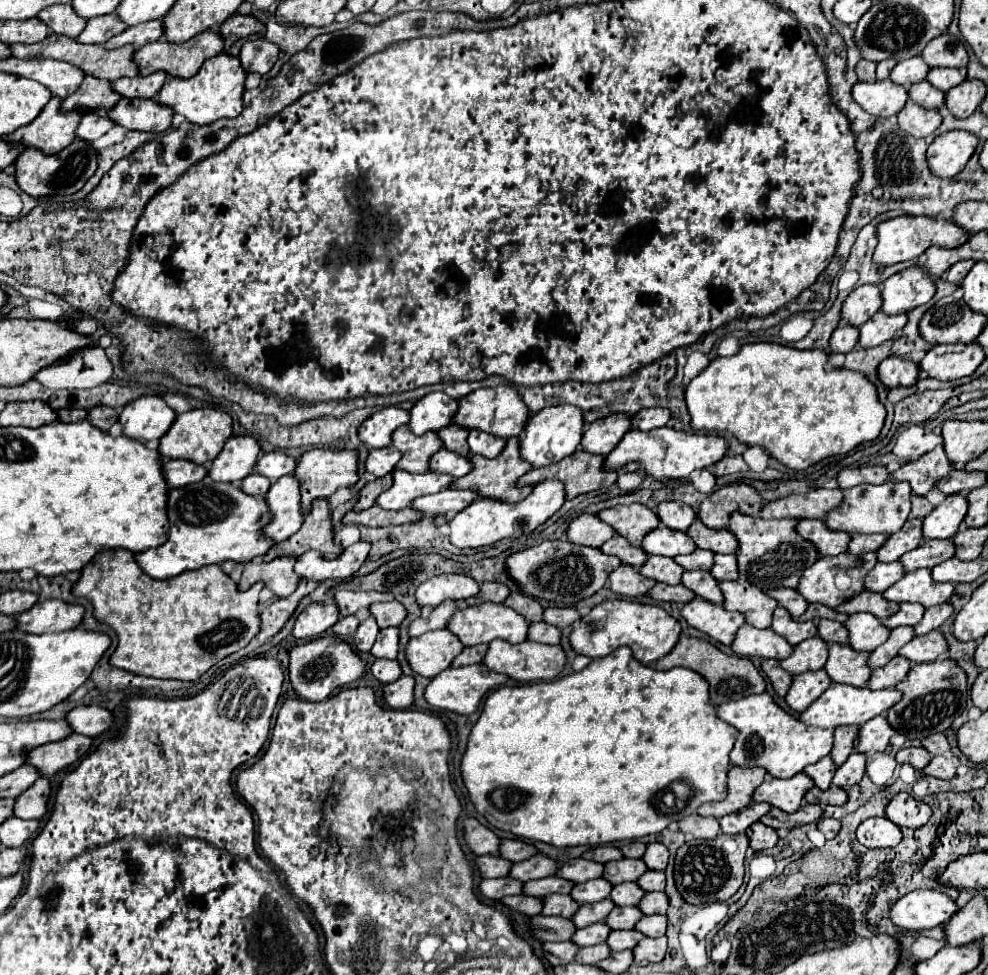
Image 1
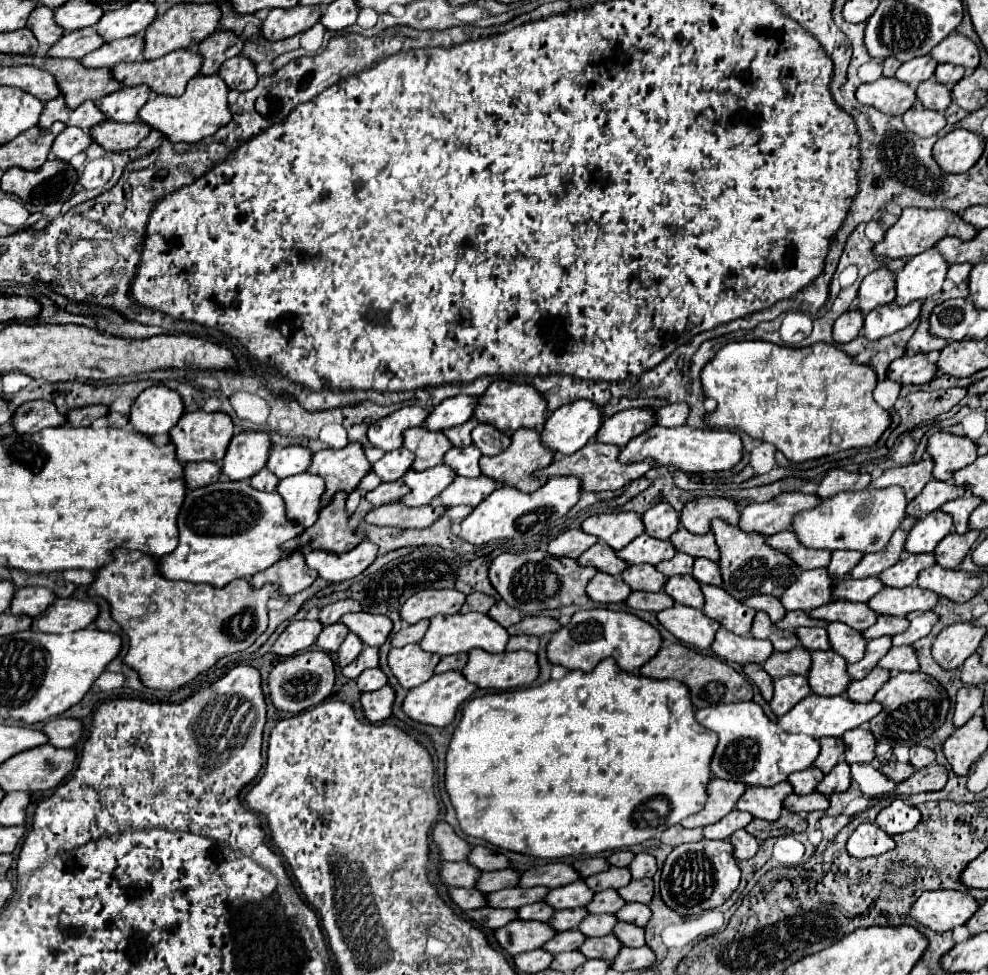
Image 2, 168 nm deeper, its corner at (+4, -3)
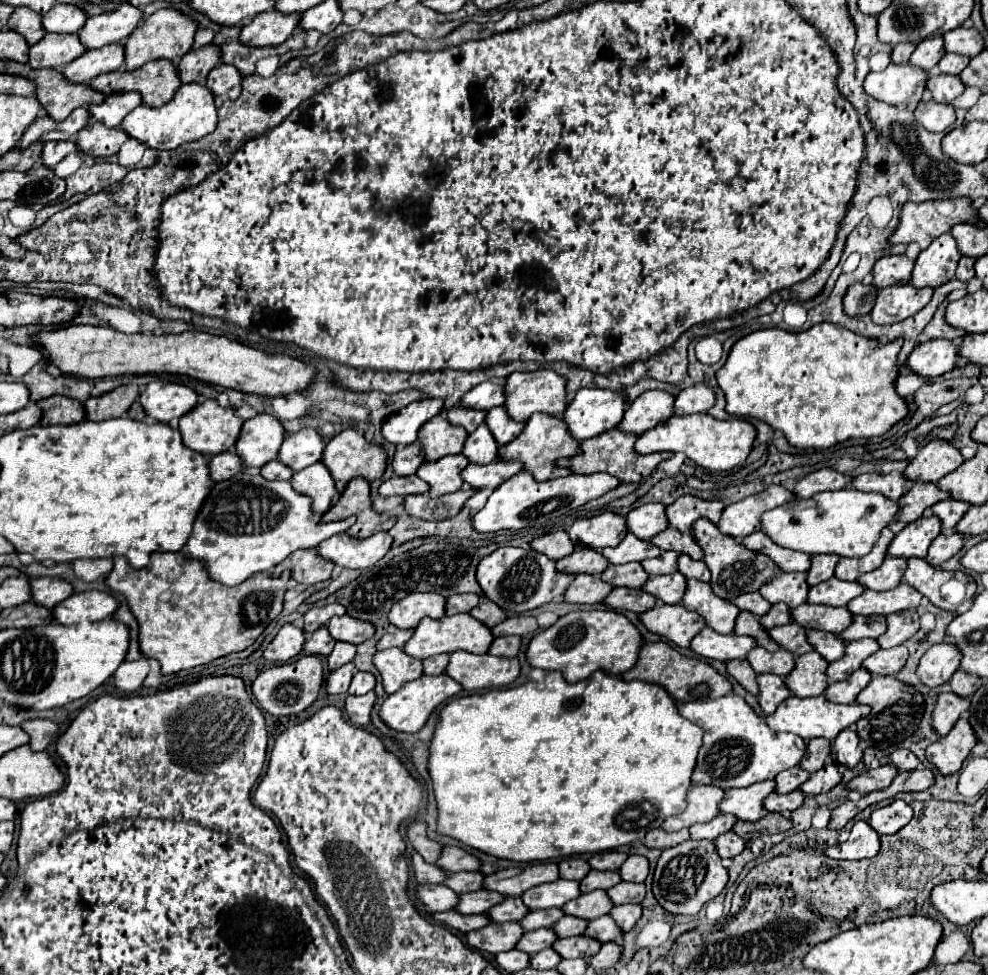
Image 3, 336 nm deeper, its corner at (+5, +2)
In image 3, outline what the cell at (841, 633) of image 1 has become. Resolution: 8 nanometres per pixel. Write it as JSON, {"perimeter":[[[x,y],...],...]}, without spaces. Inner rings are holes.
{"perimeter":[[[788,623],[782,625],[778,629],[770,629],[768,635],[786,651],[794,653],[794,655],[802,655],[810,651],[810,645],[806,641],[806,629],[802,629],[802,625],[798,623]]]}

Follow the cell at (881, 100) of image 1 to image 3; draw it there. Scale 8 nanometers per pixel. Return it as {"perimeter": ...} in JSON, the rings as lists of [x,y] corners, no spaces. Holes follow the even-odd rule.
{"perimeter":[[[890,63],[884,71],[868,73],[864,89],[878,101],[888,105],[918,105],[926,89],[928,73],[914,65]]]}

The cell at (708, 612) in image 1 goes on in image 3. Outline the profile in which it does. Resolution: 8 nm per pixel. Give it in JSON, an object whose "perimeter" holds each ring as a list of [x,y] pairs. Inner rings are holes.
{"perimeter":[[[660,603],[654,609],[640,615],[642,625],[654,633],[662,635],[678,647],[688,647],[690,641],[706,627],[698,613],[686,611],[682,605]]]}

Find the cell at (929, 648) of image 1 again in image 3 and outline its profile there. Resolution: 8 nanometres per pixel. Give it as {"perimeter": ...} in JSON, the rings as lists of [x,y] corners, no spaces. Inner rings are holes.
{"perimeter":[[[904,645],[894,649],[878,649],[868,659],[864,659],[862,667],[872,675],[896,675],[908,659],[908,649]]]}

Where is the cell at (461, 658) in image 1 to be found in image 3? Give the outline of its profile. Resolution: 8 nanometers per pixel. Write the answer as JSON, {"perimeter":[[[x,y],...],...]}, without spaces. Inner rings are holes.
{"perimeter":[[[442,653],[442,655],[436,655],[436,657],[424,659],[422,665],[424,665],[426,675],[440,675],[440,673],[444,673],[444,669],[448,665],[448,655]]]}

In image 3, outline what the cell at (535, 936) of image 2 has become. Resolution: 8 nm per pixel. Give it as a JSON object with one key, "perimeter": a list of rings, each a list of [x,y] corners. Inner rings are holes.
{"perimeter":[[[516,921],[510,923],[490,923],[478,931],[466,933],[466,945],[478,951],[486,953],[500,953],[510,951],[518,943],[518,937],[522,937],[522,927]]]}

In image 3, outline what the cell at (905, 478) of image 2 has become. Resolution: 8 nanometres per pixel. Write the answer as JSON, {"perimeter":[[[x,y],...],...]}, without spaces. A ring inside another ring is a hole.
{"perimeter":[[[898,471],[886,473],[886,475],[884,473],[866,473],[866,475],[856,475],[850,485],[852,485],[852,489],[882,493],[884,497],[898,501],[902,497],[902,493],[906,491],[906,477]]]}

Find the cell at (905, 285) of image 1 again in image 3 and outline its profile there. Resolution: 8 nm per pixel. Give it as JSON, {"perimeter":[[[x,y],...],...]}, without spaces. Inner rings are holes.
{"perimeter":[[[950,233],[940,235],[928,249],[920,251],[910,283],[914,287],[940,287],[954,277],[960,257],[962,253],[958,251],[956,239]]]}

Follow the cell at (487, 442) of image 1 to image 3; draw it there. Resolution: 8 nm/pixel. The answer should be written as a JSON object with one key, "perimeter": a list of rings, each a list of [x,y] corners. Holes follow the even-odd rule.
{"perimeter":[[[494,407],[488,411],[488,417],[486,417],[486,425],[488,429],[492,431],[494,439],[498,441],[498,445],[508,445],[514,437],[518,437],[524,429],[524,423],[518,423],[518,421],[512,421],[506,413],[504,407]]]}

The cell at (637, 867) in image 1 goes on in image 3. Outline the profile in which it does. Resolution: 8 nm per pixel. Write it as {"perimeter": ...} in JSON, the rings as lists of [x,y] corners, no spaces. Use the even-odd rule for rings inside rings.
{"perimeter":[[[590,871],[582,881],[580,881],[580,891],[582,893],[590,893],[594,889],[610,889],[614,885],[618,885],[622,879],[616,871]]]}

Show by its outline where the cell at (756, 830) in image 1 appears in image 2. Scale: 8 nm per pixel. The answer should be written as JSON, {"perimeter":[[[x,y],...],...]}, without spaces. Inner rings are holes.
{"perimeter":[[[739,830],[731,834],[731,844],[735,846],[735,858],[737,860],[749,860],[759,852],[759,842],[755,836],[751,836],[747,830]]]}

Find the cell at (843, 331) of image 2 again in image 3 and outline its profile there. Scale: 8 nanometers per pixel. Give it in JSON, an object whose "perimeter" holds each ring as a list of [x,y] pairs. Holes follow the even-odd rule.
{"perimeter":[[[852,283],[844,295],[844,309],[852,317],[866,315],[872,311],[876,297],[878,297],[878,289],[874,285]]]}

